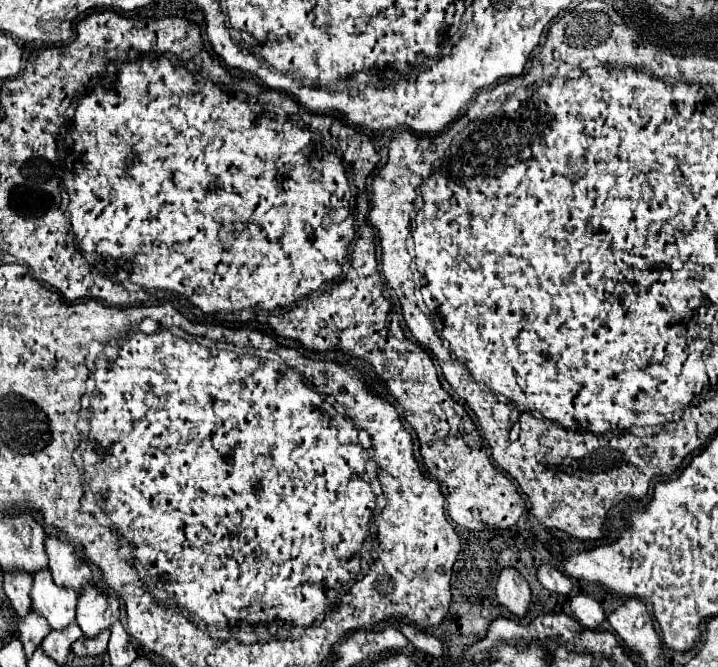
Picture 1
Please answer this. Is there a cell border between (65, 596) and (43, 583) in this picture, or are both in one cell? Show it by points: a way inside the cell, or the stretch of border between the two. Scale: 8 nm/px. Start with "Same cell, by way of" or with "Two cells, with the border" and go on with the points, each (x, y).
Same cell, by way of (54, 594)

